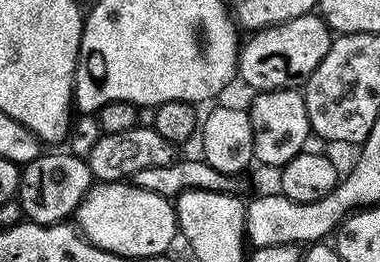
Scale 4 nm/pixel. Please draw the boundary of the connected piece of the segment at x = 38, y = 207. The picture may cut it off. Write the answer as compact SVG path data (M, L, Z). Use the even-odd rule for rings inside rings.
M61 151L42 152L41 156L34 161L28 161L22 168L16 204L24 220L40 225L60 225L68 222L76 214L87 191L95 184L93 172L84 156L76 157L73 153L57 152Z

